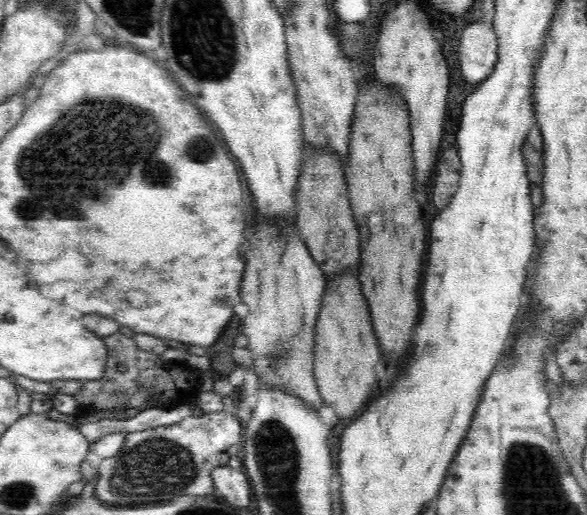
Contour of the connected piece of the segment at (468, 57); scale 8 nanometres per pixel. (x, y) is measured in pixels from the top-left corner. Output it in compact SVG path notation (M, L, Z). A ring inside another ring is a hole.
M472 23L461 33L458 50L460 71L466 81L482 83L495 70L498 38L492 25Z

